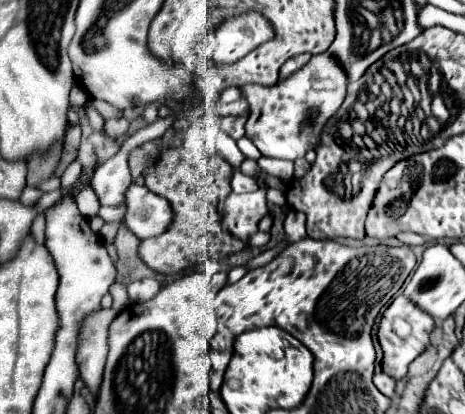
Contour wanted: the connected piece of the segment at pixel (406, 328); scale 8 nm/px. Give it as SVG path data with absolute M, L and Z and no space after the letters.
M396 296L396 300L388 306L380 320L380 330L378 330L378 340L384 350L382 358L382 370L394 378L404 378L408 374L408 366L412 364L414 358L418 358L428 346L430 346L430 334L434 332L434 318L420 310L412 300L406 296Z

